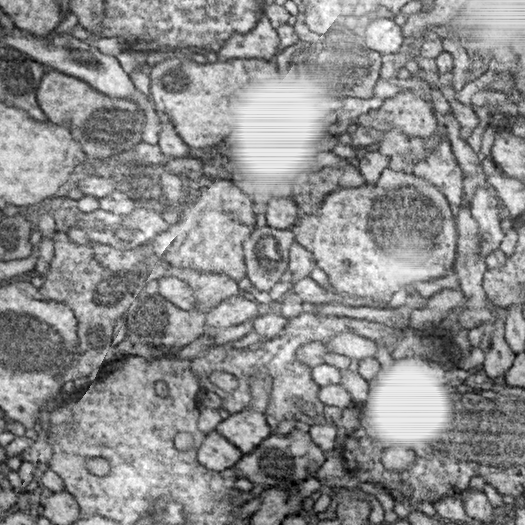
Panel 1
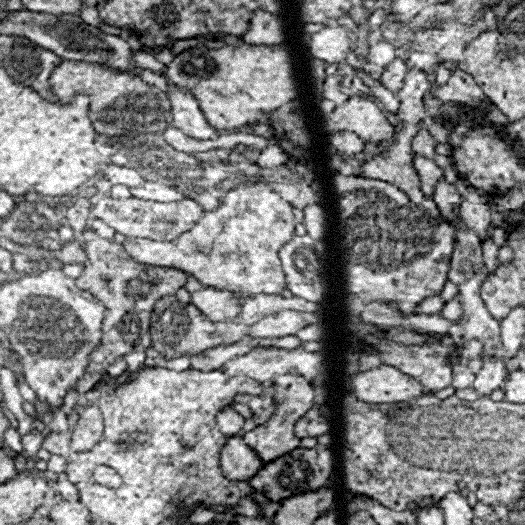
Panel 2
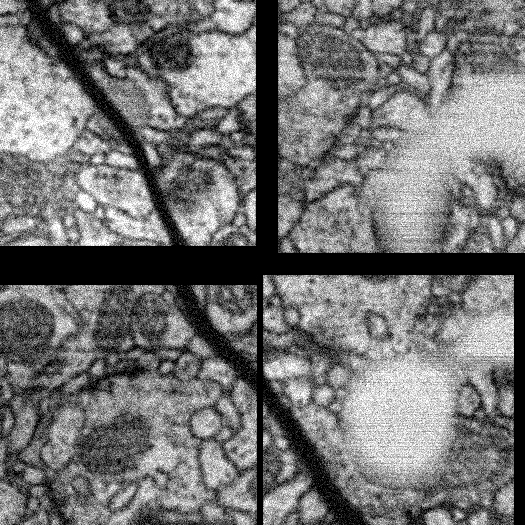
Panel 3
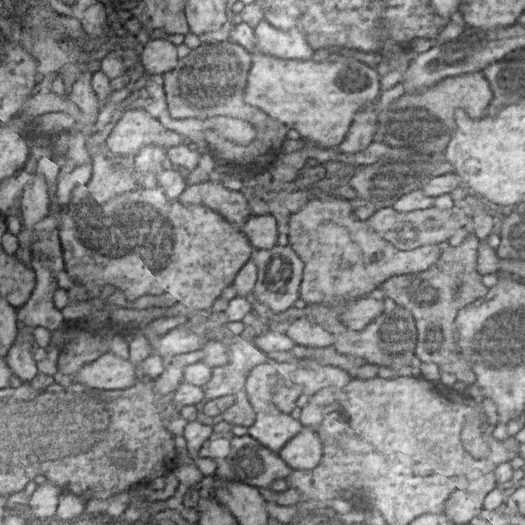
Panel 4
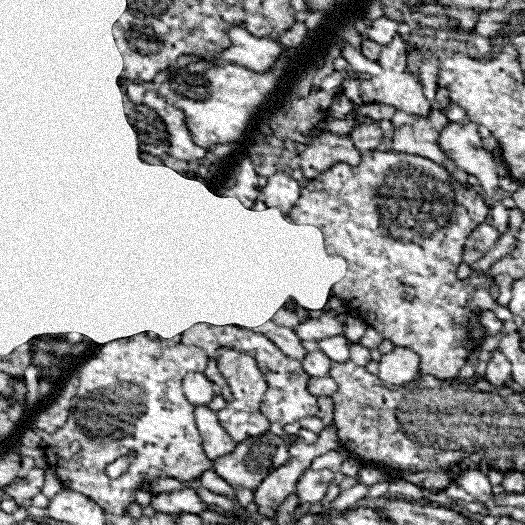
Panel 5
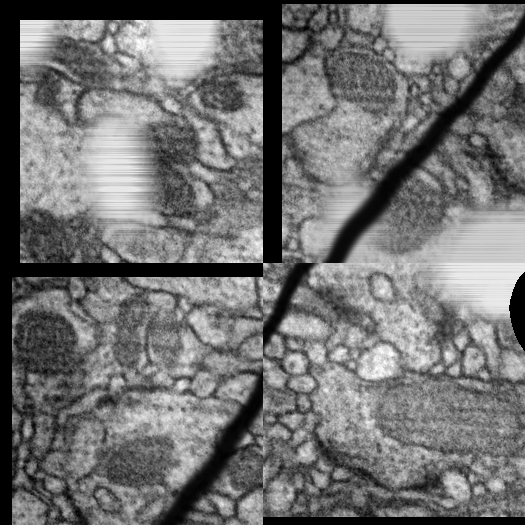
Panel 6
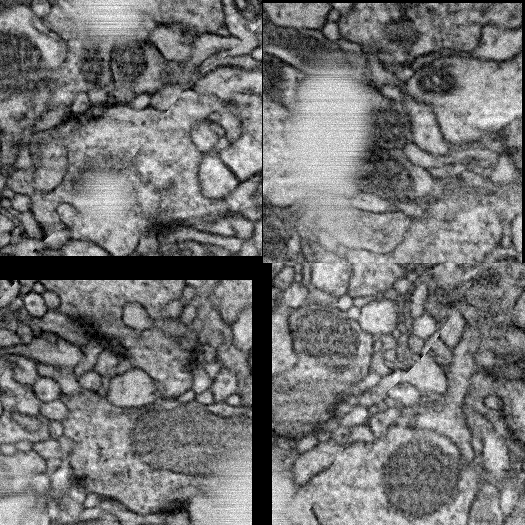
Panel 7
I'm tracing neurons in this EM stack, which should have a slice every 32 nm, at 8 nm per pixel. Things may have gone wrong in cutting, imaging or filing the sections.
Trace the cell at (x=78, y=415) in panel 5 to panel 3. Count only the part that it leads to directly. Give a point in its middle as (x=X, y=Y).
(x=137, y=426)

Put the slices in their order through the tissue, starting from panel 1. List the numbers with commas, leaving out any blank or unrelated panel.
1, 4, 2, 7, 6, 3, 5

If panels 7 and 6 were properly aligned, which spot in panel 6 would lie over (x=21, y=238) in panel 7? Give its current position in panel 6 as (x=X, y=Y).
(x=57, y=521)

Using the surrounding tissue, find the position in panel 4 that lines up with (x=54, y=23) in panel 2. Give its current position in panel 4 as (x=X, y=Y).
(x=488, y=36)

